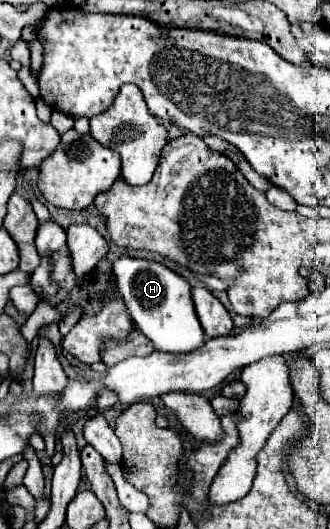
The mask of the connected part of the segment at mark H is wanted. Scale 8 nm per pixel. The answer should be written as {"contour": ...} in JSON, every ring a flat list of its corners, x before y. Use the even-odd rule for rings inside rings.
{"contour":[[119,257,113,263,113,277,137,329,153,343,155,351,181,355,193,353,205,345,205,335,191,301,191,287,183,277,161,263,131,257]]}

